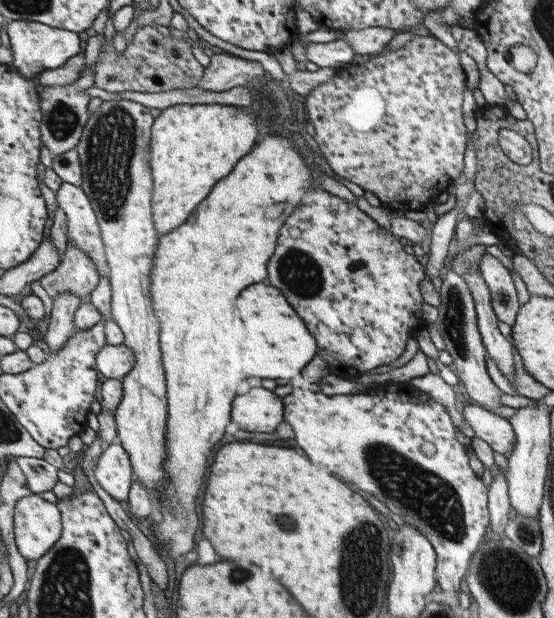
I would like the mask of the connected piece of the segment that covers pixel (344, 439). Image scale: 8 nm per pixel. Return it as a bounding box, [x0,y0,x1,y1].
[285,387,489,594]

